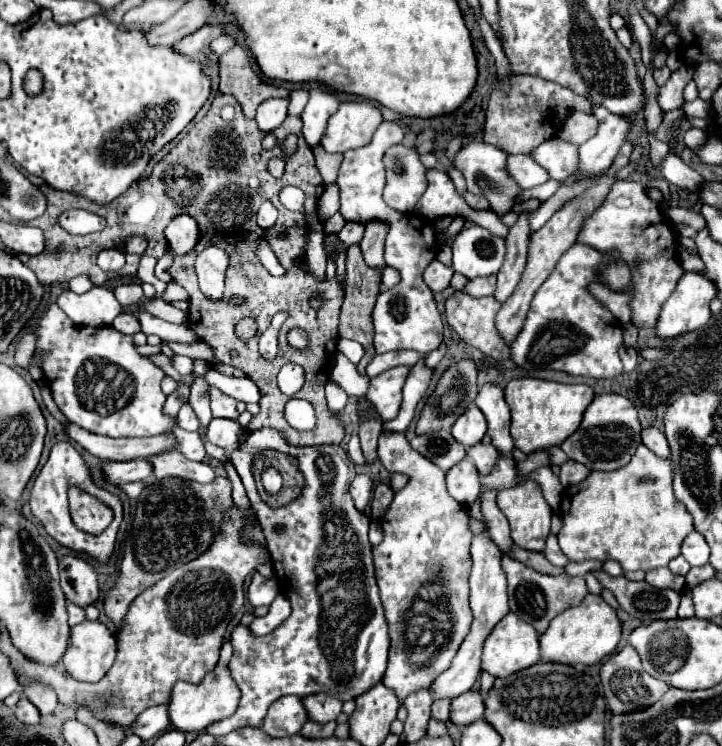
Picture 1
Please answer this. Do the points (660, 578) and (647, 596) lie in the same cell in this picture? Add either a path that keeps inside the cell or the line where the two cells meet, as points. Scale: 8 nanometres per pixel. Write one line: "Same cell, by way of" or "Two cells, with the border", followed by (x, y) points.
Two cells, with the border (645, 580), (647, 584), (650, 584), (652, 587), (655, 587), (656, 589), (674, 589), (674, 591), (681, 592)

